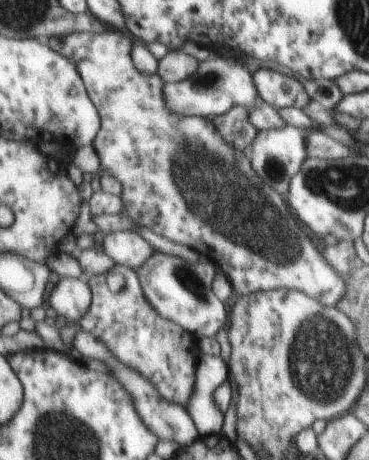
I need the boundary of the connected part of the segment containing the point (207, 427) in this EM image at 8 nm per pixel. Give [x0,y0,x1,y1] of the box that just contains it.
[186,353,230,437]

